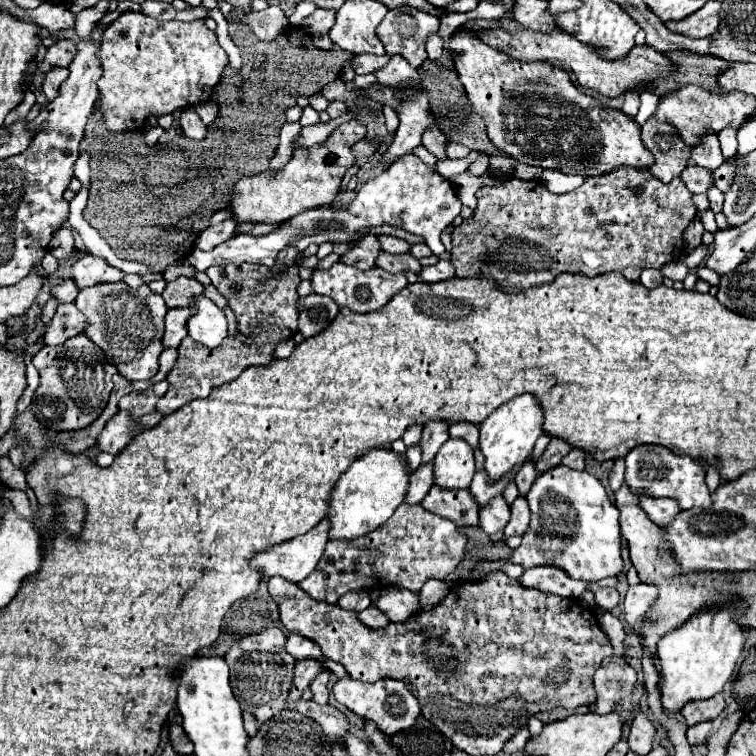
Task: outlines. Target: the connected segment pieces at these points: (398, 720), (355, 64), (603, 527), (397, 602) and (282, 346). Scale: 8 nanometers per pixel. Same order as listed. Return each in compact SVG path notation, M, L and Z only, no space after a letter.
M343 677L333 685L333 695L339 703L343 703L347 709L357 713L359 717L375 721L377 727L387 735L393 735L397 731L411 727L417 715L421 713L421 705L417 697L411 691L407 691L407 685L401 683L399 679L379 679L375 683L365 683L353 677Z
M355 55L353 61L351 61L351 67L357 71L357 73L373 73L377 71L379 67L383 67L385 63L389 61L389 55L383 55L383 57L377 57L377 55Z
M557 465L537 477L529 495L531 523L523 541L513 549L511 557L499 561L477 561L469 571L473 577L481 577L509 563L519 563L525 569L535 565L561 567L573 579L599 581L603 577L615 577L623 569L621 561L621 533L619 533L619 509L609 501L601 481L587 473L575 471L565 465Z
M385 587L375 605L381 611L389 613L387 617L391 621L399 621L399 623L403 619L409 619L409 615L413 615L421 609L419 593L413 593L409 589L401 589L401 587Z
M289 338L286 340L283 340L279 345L277 346L277 349L275 349L275 358L281 359L288 357L294 350L296 344L293 340L293 338Z

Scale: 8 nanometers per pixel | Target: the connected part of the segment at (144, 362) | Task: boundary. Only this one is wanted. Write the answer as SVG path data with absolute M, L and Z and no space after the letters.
M125 281L97 283L93 287L81 289L75 305L89 319L89 327L85 327L83 333L103 349L107 359L125 379L147 381L155 377L159 369L159 355L163 351L161 337L165 331L167 313L161 295L153 293L147 285L133 289Z

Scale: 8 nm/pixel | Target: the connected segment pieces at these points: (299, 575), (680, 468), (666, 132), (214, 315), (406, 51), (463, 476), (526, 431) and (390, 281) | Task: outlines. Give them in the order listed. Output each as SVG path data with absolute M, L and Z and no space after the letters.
M323 519L309 533L299 535L281 545L269 547L267 551L255 555L251 559L251 567L263 569L265 577L281 575L293 583L299 583L315 571L317 563L321 561L321 555L325 553L327 543L329 521Z
M637 445L635 449L629 451L625 463L627 463L625 483L633 489L633 493L647 491L655 497L671 497L679 503L681 509L711 505L711 493L705 483L707 467L697 459L679 457L661 445Z
M649 119L641 129L641 141L655 157L655 163L649 167L649 171L663 183L669 183L669 179L677 177L685 169L689 147L667 123Z
M205 295L191 299L189 307L197 309L197 313L191 315L187 323L189 337L193 337L197 343L211 347L211 349L221 345L221 341L227 337L225 313Z
M415 7L391 9L377 27L377 37L383 41L389 55L405 57L411 67L419 67L427 59L425 41L431 31L439 29L439 19Z
M449 439L435 455L435 483L445 489L469 489L473 475L473 447L465 439Z
M523 393L523 395L517 395L515 399L511 399L509 403L501 405L499 409L495 409L479 425L479 433L481 433L479 445L487 459L485 471L491 481L497 481L505 473L519 469L531 457L533 445L539 439L539 435L543 433L543 419L545 419L545 413L543 413L539 399L533 393Z
M335 263L331 269L315 269L311 275L311 285L313 293L331 297L339 307L349 307L355 313L371 313L387 305L393 299L393 295L397 295L403 287L409 285L409 281L403 273L389 273L379 267L361 271L345 263Z

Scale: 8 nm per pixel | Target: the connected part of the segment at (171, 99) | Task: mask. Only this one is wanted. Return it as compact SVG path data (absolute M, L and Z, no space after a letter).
M139 11L121 13L103 35L99 51L103 75L99 79L101 91L101 111L109 131L119 133L123 129L141 129L149 115L173 113L175 109L185 109L211 99L213 87L219 83L221 73L227 65L227 53L217 43L215 31L207 29L201 21L159 21Z

